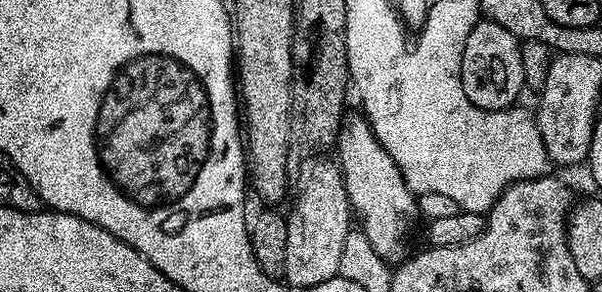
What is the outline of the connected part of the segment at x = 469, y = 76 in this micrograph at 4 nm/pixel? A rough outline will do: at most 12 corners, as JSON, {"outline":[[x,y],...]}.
{"outline":[[482,20],[467,36],[461,90],[508,110],[526,89],[521,42]]}

